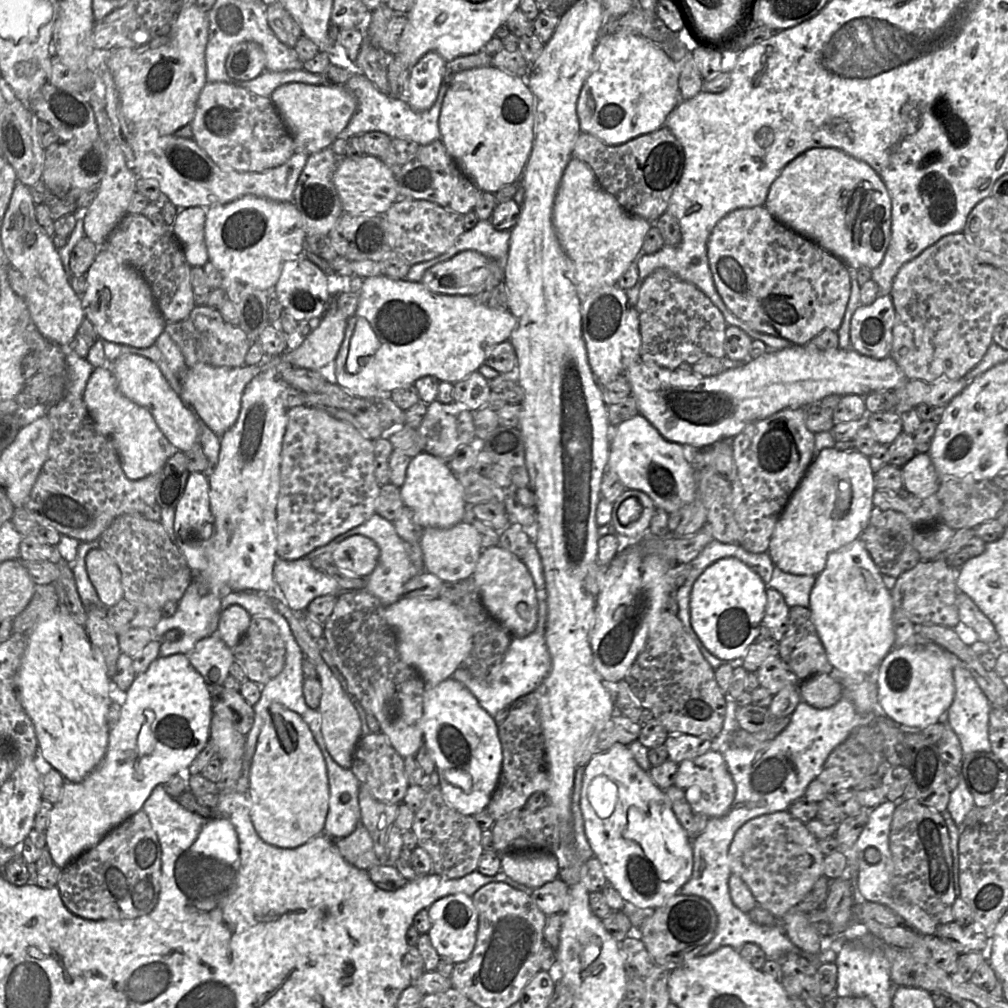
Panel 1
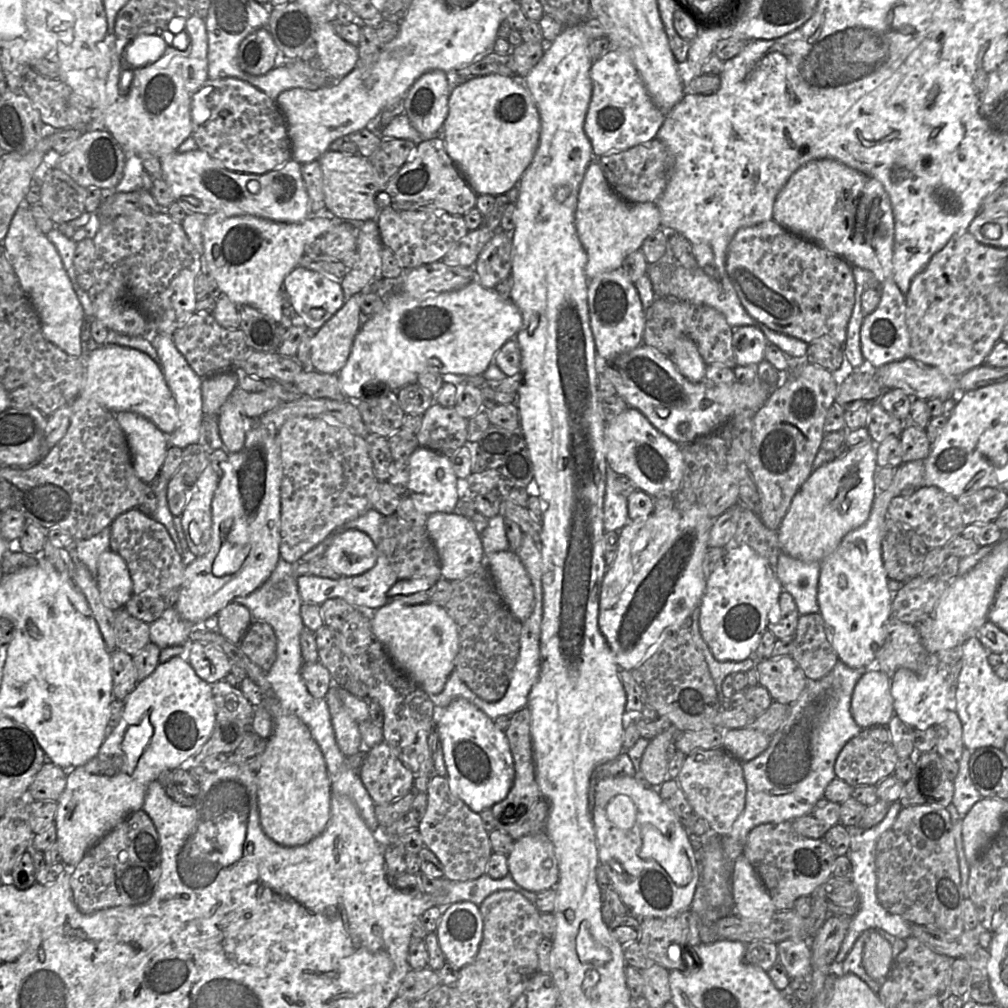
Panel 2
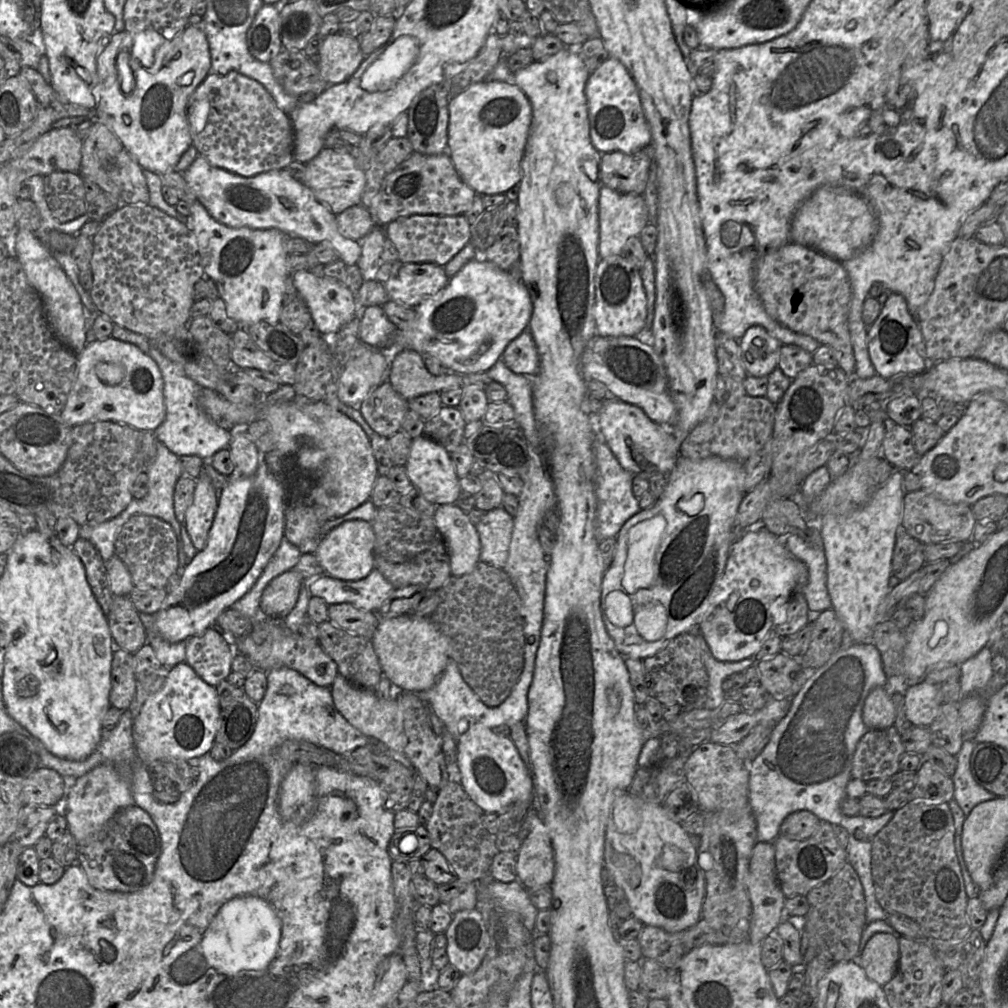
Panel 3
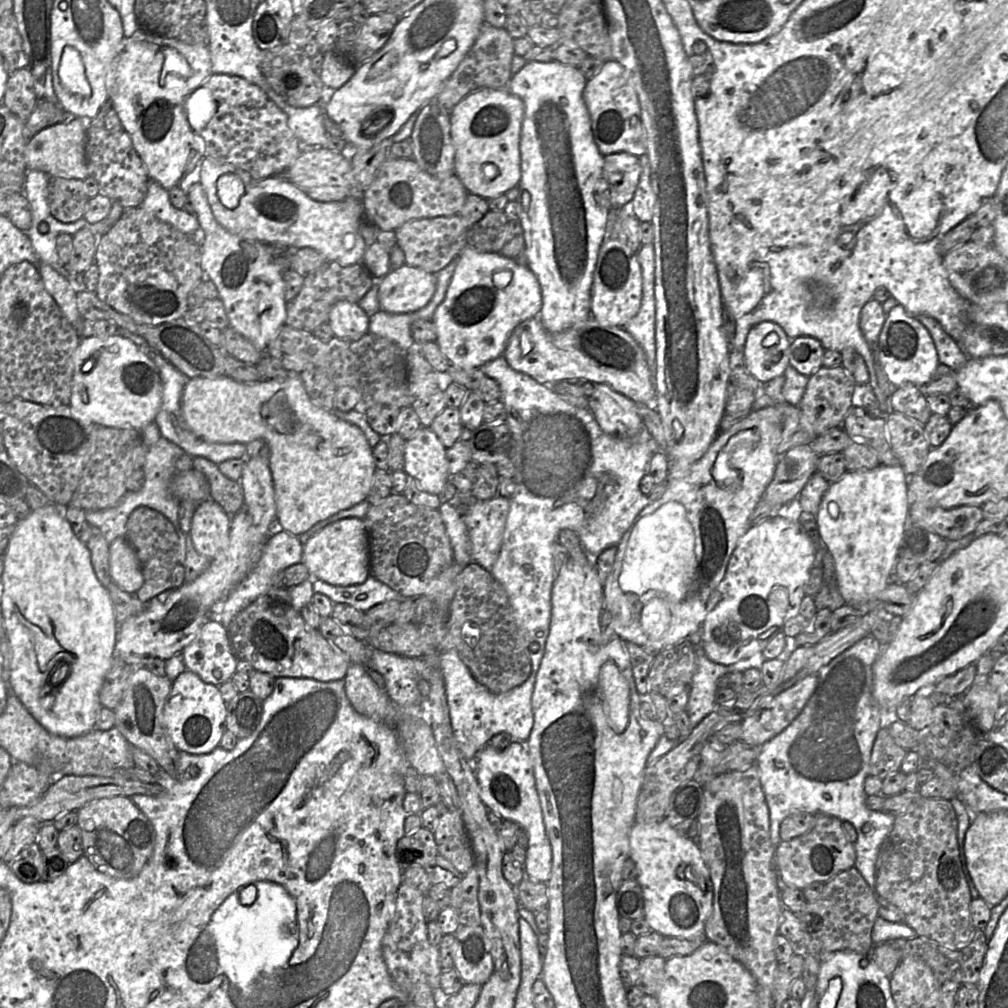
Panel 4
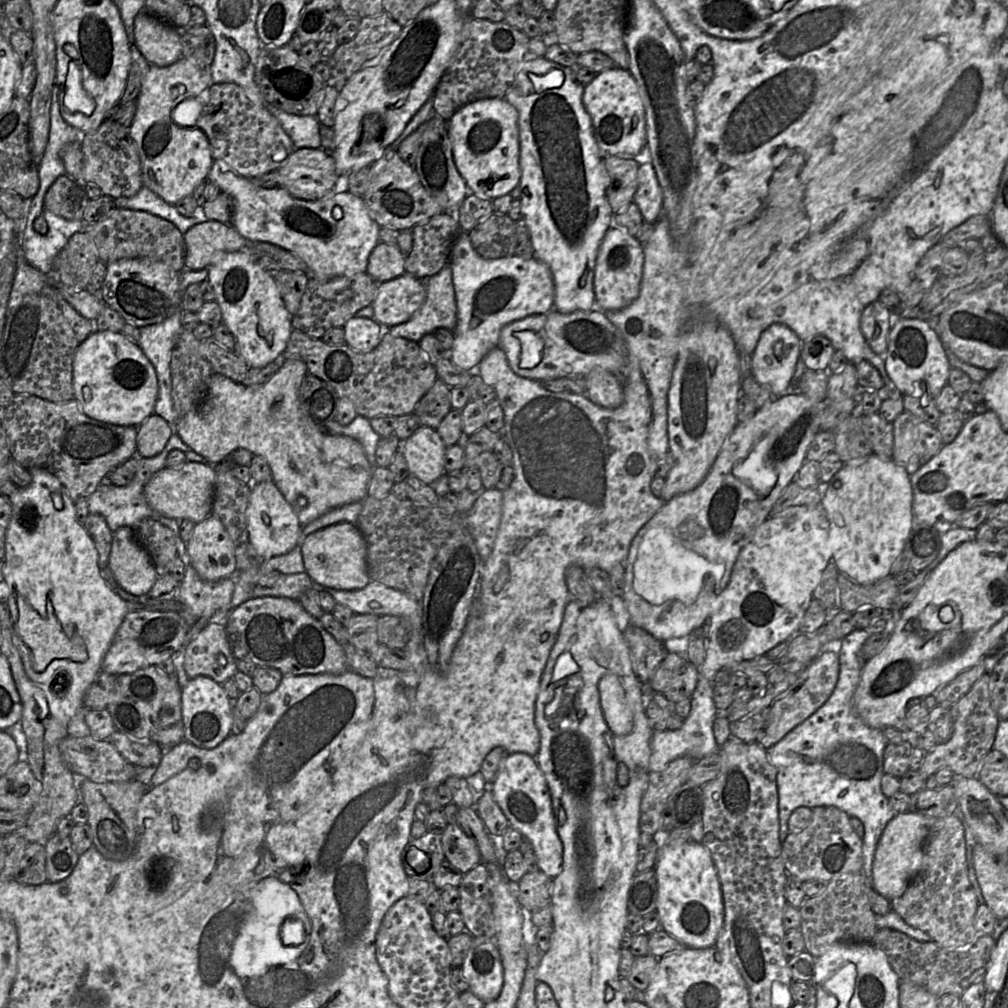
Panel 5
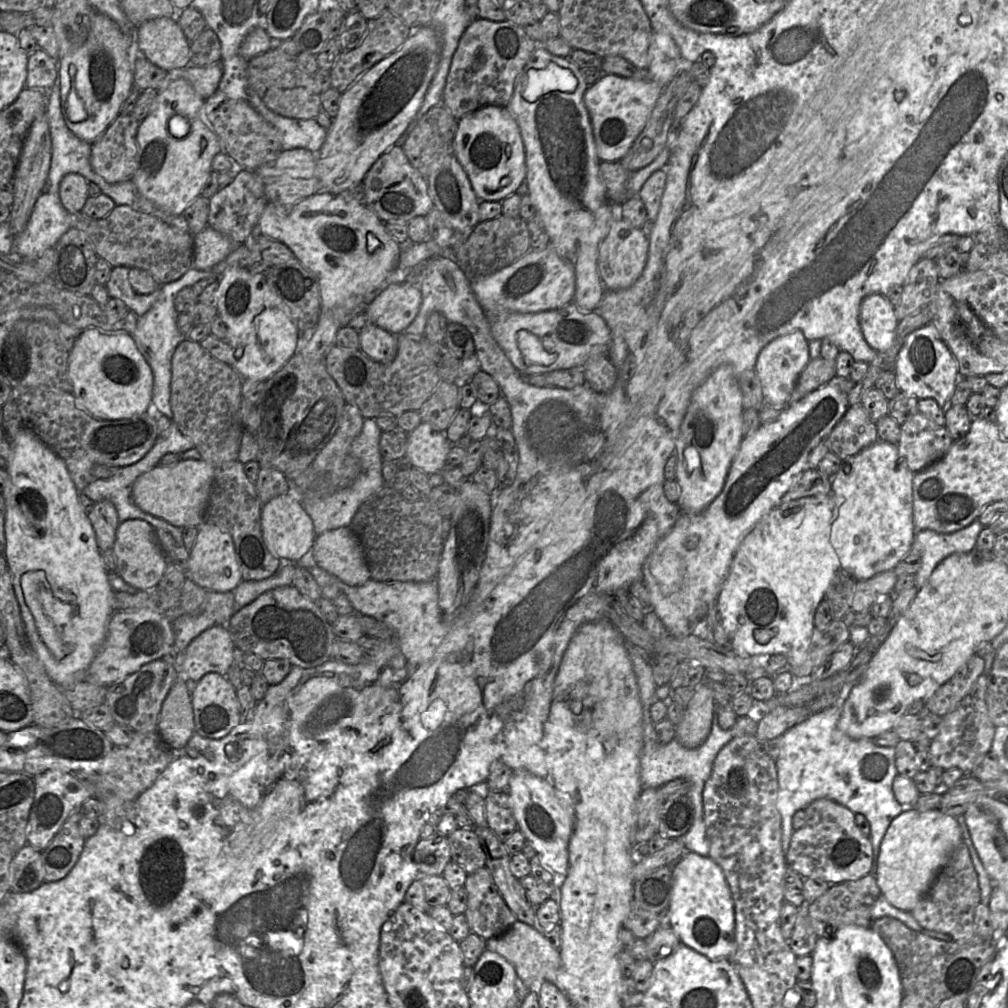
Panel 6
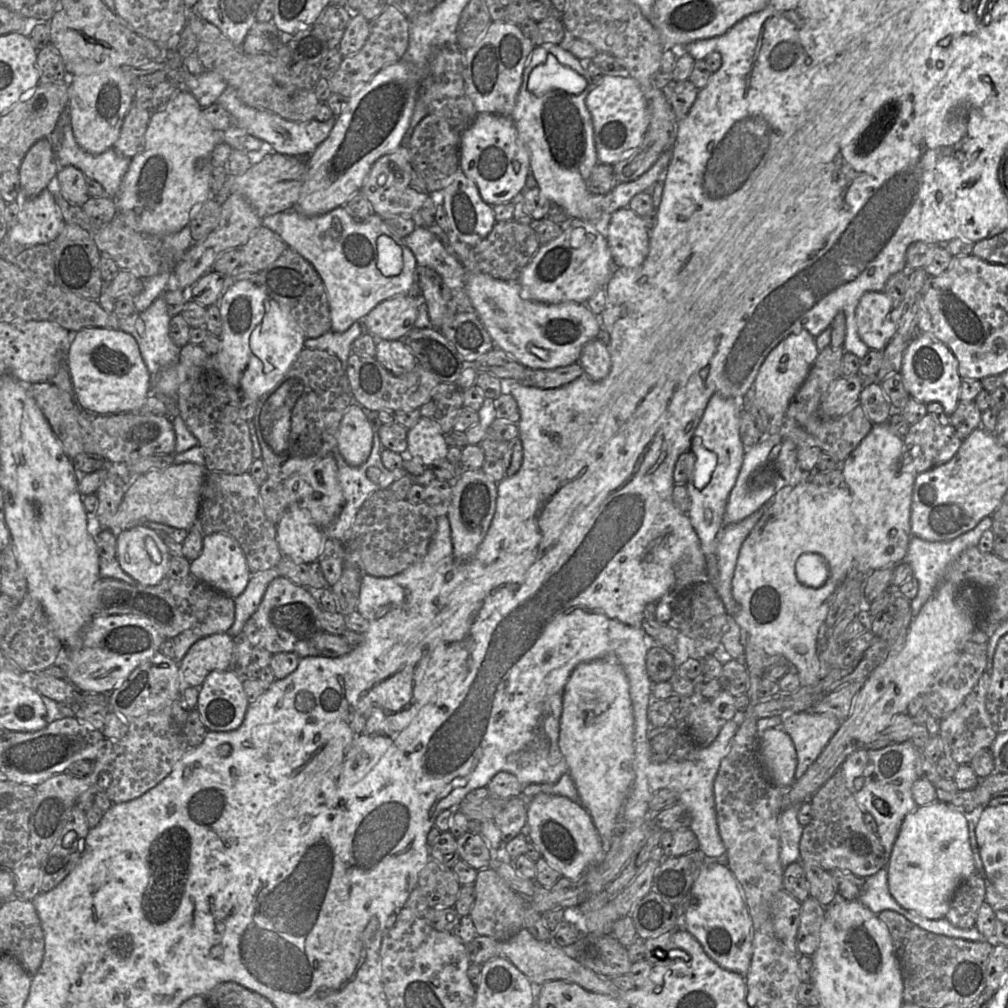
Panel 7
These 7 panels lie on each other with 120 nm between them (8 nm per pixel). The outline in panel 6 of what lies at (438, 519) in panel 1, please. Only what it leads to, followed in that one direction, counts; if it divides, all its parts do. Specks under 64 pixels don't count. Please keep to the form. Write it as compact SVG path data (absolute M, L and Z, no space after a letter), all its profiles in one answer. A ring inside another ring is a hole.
M422 422L408 434L405 456L413 467L427 475L440 473L446 465L446 457L452 444L440 431L427 422Z

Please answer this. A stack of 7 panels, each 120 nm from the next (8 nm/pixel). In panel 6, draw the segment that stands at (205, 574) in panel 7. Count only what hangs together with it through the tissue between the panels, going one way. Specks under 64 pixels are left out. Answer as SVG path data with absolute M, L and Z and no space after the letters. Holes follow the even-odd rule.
M202 522L194 546L189 551L187 577L207 591L230 592L243 581L231 535L220 527Z

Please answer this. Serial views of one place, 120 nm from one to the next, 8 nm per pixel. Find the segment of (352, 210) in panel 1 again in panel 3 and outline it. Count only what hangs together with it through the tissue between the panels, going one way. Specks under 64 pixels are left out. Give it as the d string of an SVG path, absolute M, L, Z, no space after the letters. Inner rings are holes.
M324 147L305 166L306 170L302 183L308 186L317 199L335 215L352 206L361 204L362 194L366 186L366 174L352 154L340 153Z

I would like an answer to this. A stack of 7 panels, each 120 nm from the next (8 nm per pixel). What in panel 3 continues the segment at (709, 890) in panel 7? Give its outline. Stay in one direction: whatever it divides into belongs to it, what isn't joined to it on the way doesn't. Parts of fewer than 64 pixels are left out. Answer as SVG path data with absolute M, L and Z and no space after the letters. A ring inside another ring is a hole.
M627 790L616 796L607 818L604 867L624 891L632 916L644 925L679 932L700 920L705 873L689 834L668 815L662 804L646 801Z

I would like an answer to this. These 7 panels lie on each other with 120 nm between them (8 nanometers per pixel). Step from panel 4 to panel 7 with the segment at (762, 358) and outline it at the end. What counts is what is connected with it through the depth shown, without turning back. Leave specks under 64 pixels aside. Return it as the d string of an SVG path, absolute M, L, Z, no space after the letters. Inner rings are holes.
M805 330L790 334L767 355L753 384L753 398L770 418L786 414L791 400L805 381L818 355L815 338Z

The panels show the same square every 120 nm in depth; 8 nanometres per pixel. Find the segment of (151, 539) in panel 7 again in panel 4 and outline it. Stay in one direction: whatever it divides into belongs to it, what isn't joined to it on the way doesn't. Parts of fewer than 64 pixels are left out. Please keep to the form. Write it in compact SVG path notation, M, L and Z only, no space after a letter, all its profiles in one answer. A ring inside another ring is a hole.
M124 536L109 544L109 566L112 582L129 594L135 595L145 583L135 550Z

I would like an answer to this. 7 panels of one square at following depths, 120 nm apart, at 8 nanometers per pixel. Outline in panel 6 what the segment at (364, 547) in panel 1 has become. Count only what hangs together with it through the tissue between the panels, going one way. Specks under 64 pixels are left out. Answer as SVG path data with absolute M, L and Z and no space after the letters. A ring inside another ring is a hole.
M350 527L317 535L311 550L316 565L351 586L361 586L371 573L358 536Z

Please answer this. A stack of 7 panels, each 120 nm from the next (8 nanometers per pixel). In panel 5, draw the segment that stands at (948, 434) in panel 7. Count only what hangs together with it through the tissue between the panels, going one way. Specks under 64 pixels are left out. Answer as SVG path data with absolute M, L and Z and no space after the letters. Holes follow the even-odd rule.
M902 412L892 422L892 457L904 465L909 475L924 466L942 447L935 425L924 422L908 412Z

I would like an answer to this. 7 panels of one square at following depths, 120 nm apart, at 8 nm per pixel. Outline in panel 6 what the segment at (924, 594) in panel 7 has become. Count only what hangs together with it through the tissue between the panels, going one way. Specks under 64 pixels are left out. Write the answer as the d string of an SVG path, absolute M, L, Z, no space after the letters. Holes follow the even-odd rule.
M975 520L963 529L952 533L939 533L933 530L917 530L913 547L922 555L922 564L915 574L918 590L928 581L936 566L955 553L976 551L977 538L984 526Z

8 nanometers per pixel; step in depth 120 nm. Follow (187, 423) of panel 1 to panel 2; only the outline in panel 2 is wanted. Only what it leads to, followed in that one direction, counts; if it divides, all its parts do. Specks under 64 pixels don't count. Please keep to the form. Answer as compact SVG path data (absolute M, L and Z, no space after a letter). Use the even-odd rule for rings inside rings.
M104 344L88 354L85 381L79 398L95 401L111 412L129 411L150 420L165 435L179 424L177 404L160 365L139 350L116 344Z

